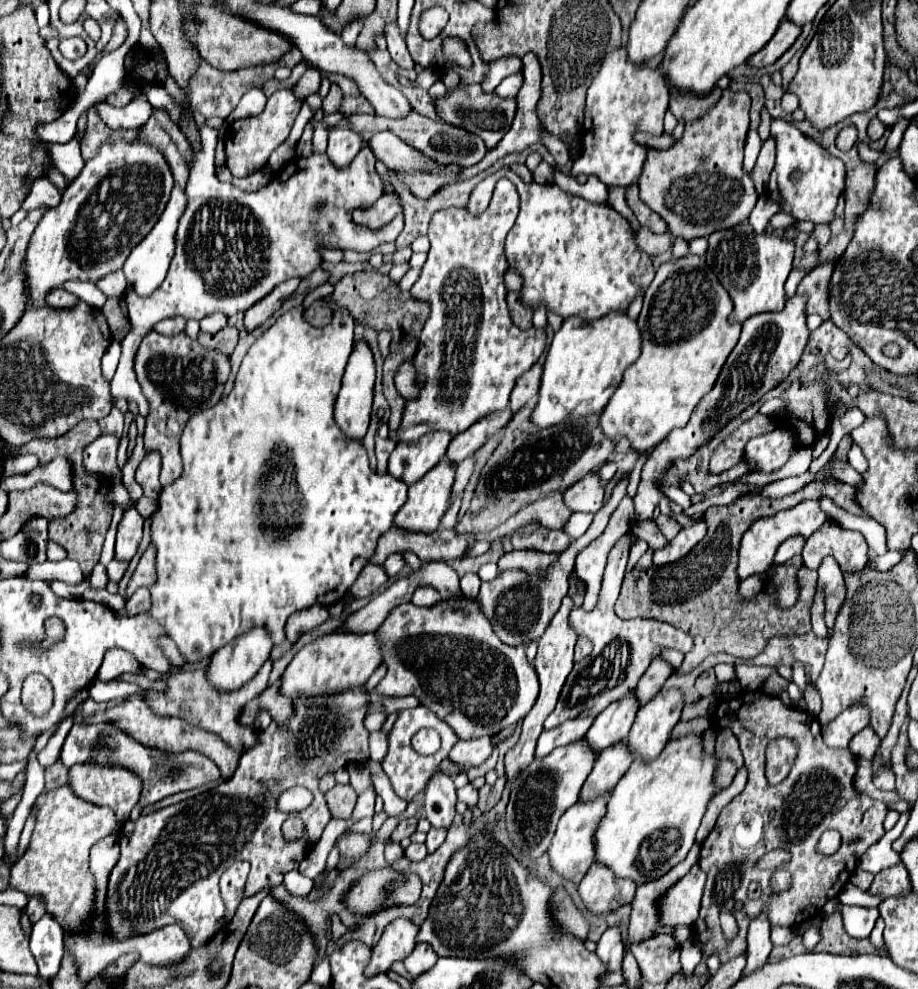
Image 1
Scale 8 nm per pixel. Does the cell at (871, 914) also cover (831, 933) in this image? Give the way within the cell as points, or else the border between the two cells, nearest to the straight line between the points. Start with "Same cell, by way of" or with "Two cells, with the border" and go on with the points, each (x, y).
Two cells, with the border (823, 917), (827, 917), (830, 912), (837, 911), (837, 913), (841, 914), (846, 932), (852, 938), (868, 939)

